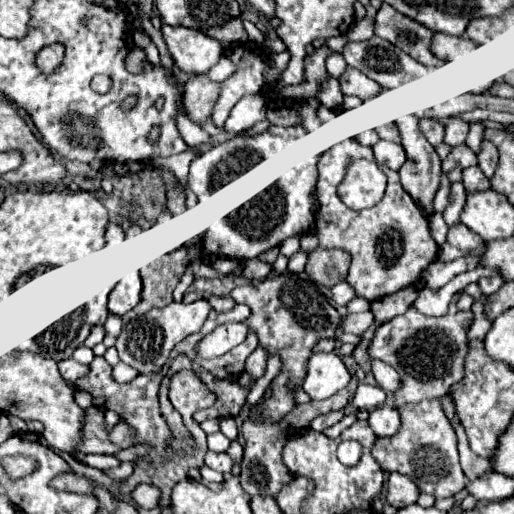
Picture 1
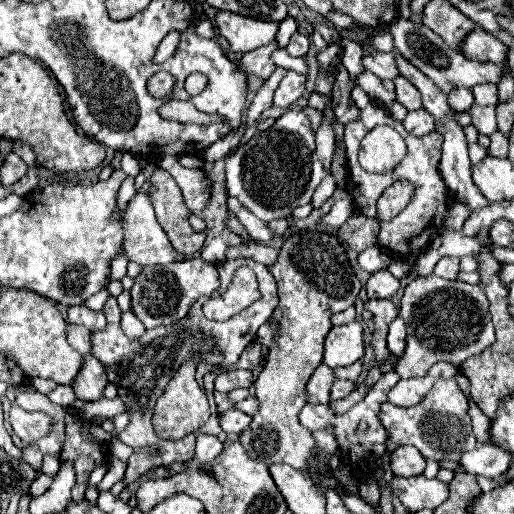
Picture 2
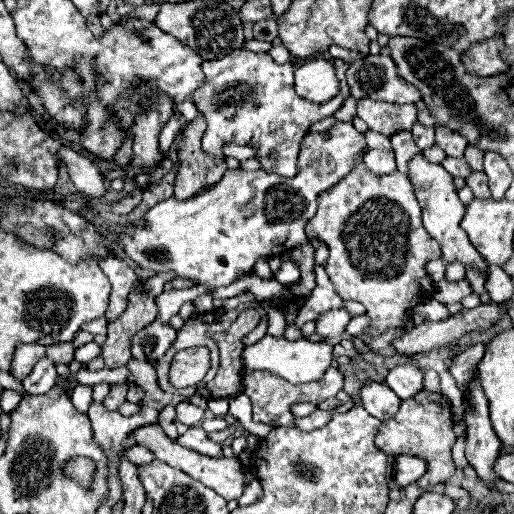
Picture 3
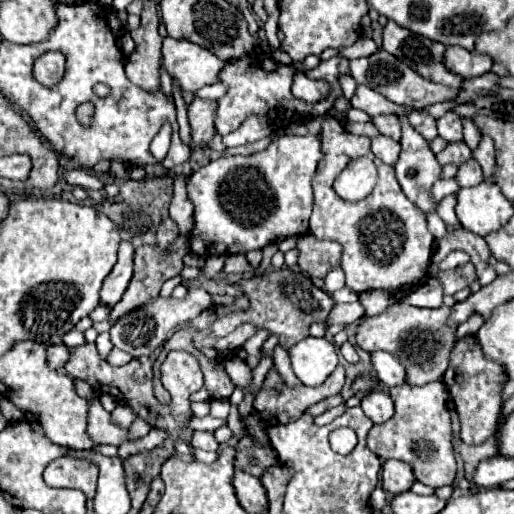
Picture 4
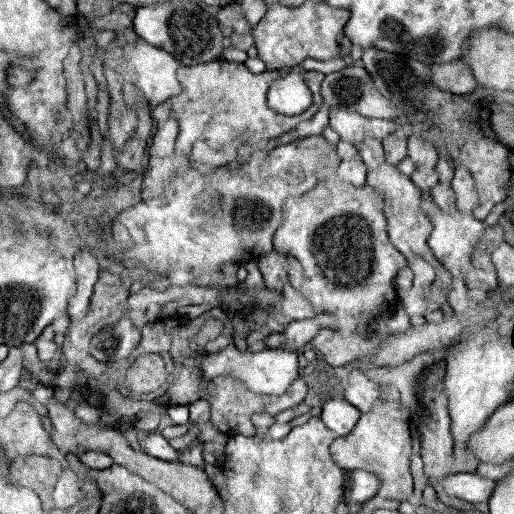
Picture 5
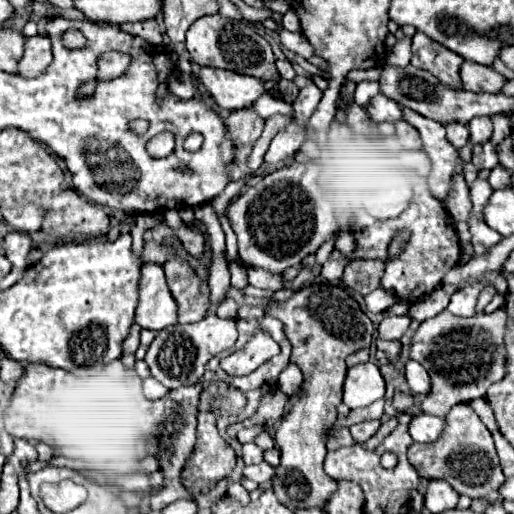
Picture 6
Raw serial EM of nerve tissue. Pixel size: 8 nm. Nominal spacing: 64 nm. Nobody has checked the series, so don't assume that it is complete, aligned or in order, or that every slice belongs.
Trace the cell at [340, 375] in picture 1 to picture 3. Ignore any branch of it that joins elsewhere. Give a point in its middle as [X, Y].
[299, 362]

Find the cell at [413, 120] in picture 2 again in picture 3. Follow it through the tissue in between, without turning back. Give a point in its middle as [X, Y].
[381, 163]

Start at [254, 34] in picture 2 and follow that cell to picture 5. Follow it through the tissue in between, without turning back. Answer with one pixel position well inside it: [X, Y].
[152, 71]

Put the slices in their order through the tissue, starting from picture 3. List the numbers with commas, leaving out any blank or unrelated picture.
3, 5, 4, 1, 6, 2

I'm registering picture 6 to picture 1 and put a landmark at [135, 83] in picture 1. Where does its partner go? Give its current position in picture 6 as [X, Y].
[169, 125]

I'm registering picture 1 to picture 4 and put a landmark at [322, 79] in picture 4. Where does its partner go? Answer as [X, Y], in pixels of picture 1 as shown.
[316, 68]

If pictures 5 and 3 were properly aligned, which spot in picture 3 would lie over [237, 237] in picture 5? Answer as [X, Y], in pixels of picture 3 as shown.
[269, 228]

